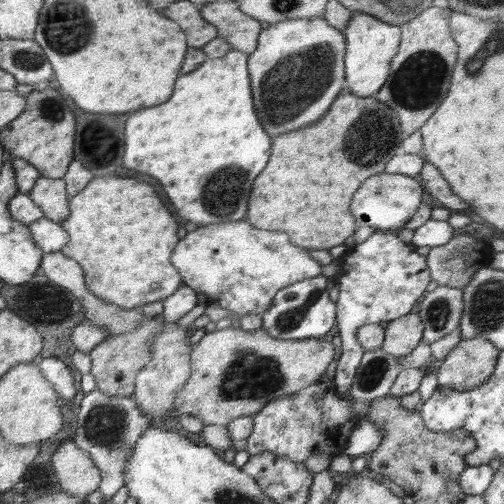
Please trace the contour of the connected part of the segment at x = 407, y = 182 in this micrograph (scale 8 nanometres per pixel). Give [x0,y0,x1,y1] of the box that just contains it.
[354,172,422,231]

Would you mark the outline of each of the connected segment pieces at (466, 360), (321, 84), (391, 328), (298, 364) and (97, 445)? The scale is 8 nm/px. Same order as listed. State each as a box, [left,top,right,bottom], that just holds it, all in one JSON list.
[[433,338,501,389],[249,17,345,136],[381,313,424,357],[174,325,334,426],[74,372,152,503]]

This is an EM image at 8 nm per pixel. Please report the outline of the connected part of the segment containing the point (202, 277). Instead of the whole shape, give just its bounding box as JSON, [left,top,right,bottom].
[174,220,322,316]

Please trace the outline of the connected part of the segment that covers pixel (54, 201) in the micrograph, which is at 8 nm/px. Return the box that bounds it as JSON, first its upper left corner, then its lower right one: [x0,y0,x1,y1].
[29,177,70,223]

